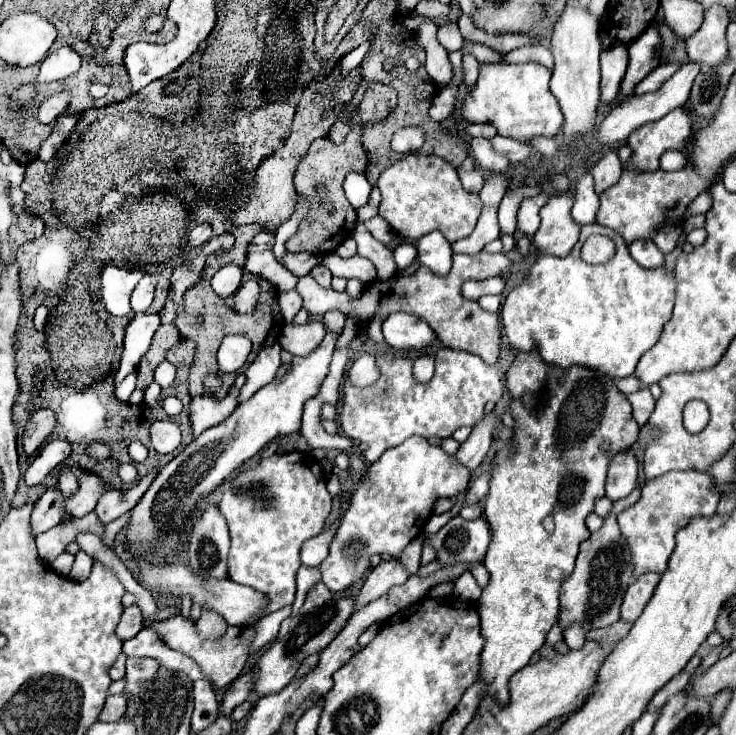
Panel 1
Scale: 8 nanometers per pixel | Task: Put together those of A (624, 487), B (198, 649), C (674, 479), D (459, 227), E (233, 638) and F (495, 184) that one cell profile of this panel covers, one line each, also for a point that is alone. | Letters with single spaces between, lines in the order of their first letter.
A
B E
C
D
F

